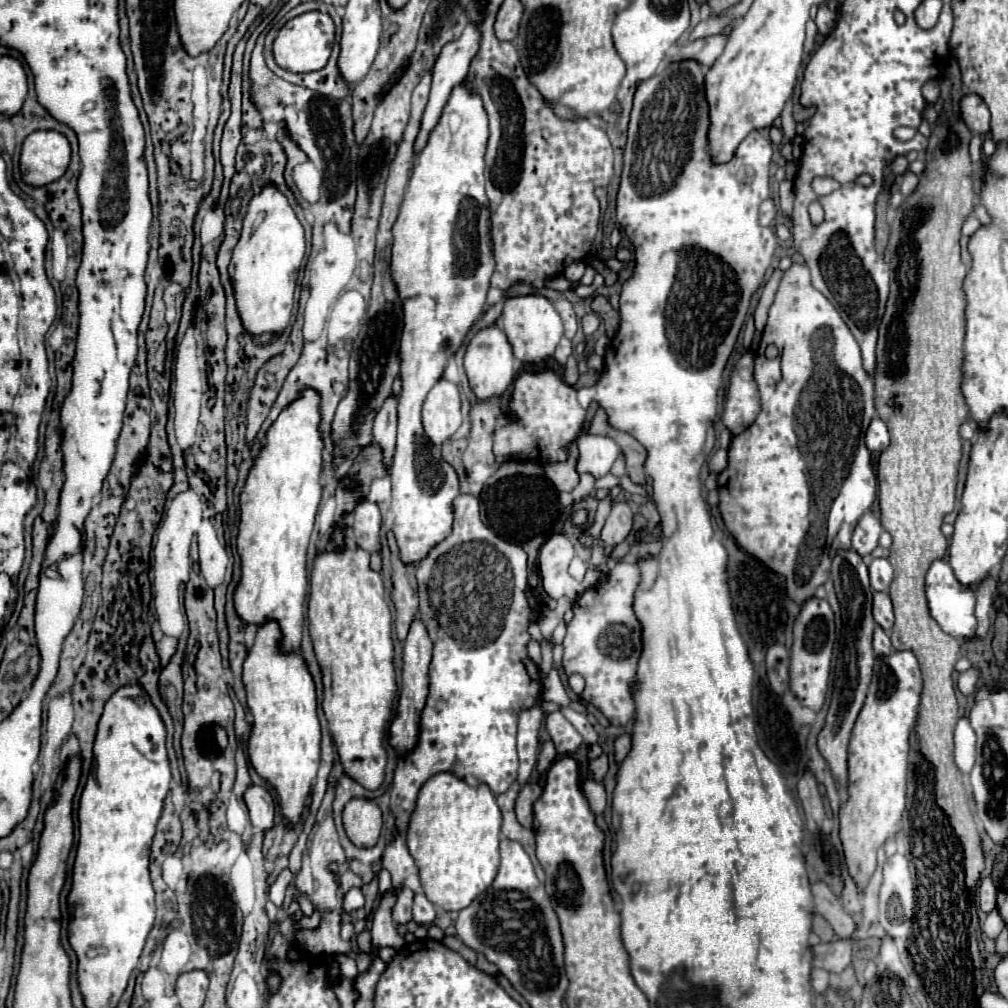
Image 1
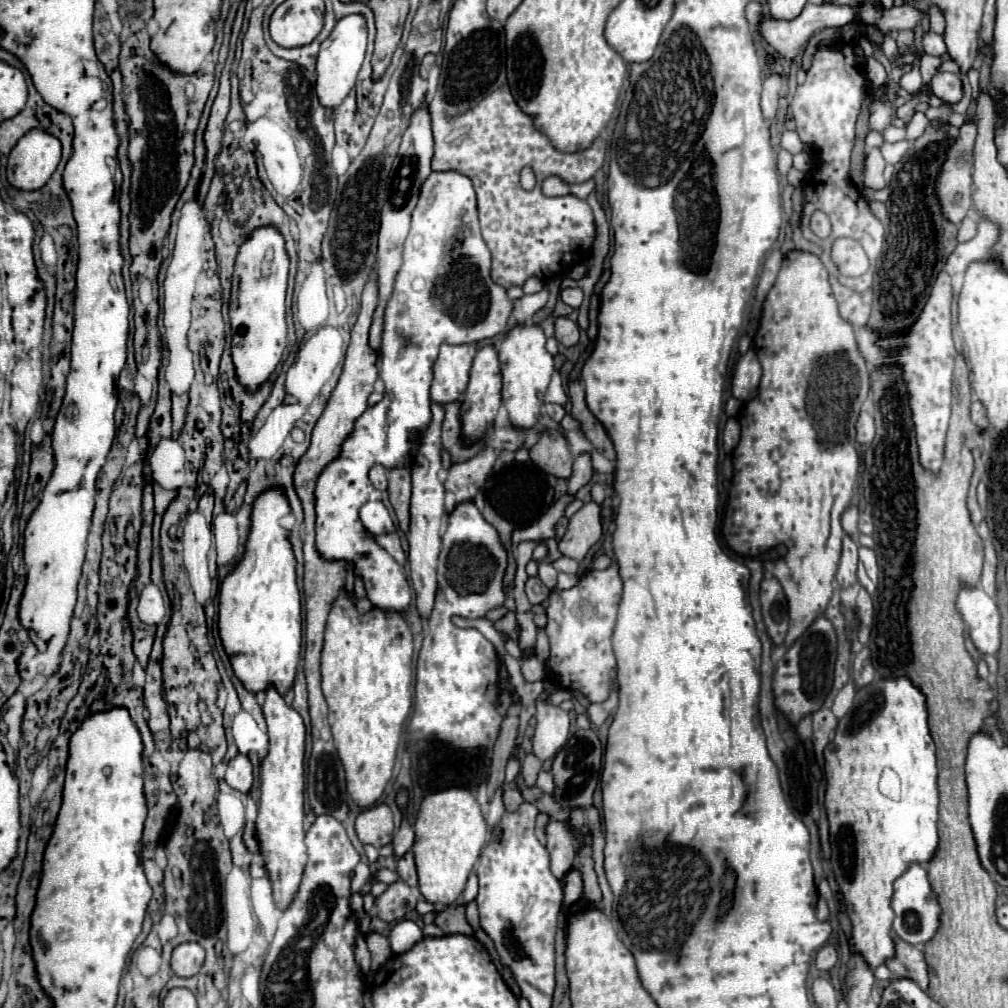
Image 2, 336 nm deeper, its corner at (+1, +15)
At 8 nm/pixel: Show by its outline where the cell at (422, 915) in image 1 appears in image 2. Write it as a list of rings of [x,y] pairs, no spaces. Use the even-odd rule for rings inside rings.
[[[407,852],[397,860],[397,874],[411,888],[417,886],[417,872],[415,872],[415,862],[413,862],[413,852]]]

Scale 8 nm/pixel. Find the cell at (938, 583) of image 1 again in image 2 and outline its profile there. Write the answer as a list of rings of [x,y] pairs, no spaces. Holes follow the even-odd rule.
[[[979,586],[963,588],[957,598],[957,610],[969,626],[969,636],[981,654],[995,656],[1001,640],[1001,612],[997,602]]]

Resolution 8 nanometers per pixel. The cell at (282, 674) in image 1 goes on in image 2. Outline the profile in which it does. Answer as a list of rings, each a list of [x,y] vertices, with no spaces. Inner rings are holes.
[[[269,688],[263,704],[263,714],[269,726],[269,754],[261,764],[261,798],[259,814],[255,820],[255,838],[259,840],[259,852],[265,860],[267,876],[273,886],[273,900],[279,910],[289,908],[297,896],[301,876],[307,864],[305,828],[303,828],[303,754],[305,754],[305,724],[303,718],[285,704],[283,696]]]

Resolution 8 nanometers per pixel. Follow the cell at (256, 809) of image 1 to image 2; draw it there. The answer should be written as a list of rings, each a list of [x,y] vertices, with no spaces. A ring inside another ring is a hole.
[[[237,754],[233,760],[229,760],[227,764],[227,774],[225,774],[225,782],[239,790],[239,792],[249,792],[251,784],[253,784],[253,768],[247,756]]]

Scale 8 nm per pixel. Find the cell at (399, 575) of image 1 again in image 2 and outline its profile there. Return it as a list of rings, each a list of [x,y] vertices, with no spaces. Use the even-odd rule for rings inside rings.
[[[407,466],[389,470],[389,500],[395,508],[399,528],[409,528],[409,498],[411,498],[411,472]]]

